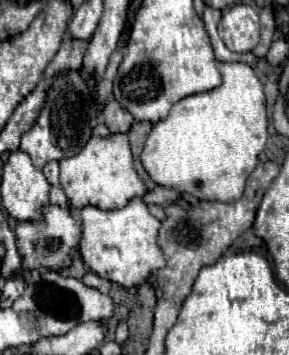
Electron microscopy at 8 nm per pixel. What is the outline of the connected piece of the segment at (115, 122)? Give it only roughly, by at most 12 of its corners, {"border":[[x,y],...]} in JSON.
{"border":[[117,100],[107,102],[103,118],[111,132],[127,132],[133,116]]}

